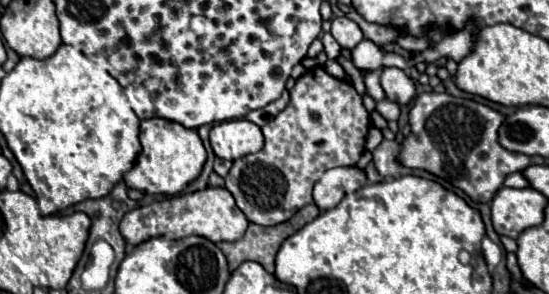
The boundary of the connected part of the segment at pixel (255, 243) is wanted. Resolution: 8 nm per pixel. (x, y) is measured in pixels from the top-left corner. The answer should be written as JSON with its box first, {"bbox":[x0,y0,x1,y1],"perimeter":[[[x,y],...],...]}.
{"bbox":[218,203,320,273],"perimeter":[[[310,203],[302,207],[292,219],[286,223],[274,225],[274,227],[262,227],[256,223],[250,223],[246,235],[240,241],[232,243],[218,243],[220,251],[226,255],[230,271],[234,271],[242,261],[258,261],[268,273],[274,273],[274,257],[286,237],[302,229],[306,223],[316,219],[320,215],[320,209]]]}

